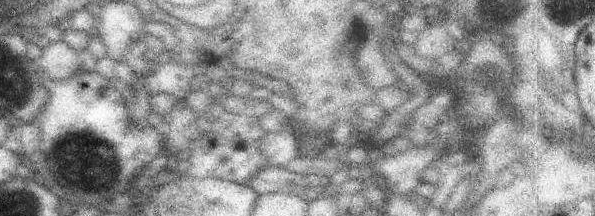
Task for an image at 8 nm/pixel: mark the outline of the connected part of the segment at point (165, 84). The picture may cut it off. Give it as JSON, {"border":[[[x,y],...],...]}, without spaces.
{"border":[[[168,58],[168,62],[164,66],[160,66],[152,76],[146,78],[146,88],[150,92],[150,97],[158,92],[164,92],[174,97],[191,97],[192,82],[196,73],[196,66],[179,64]]]}

